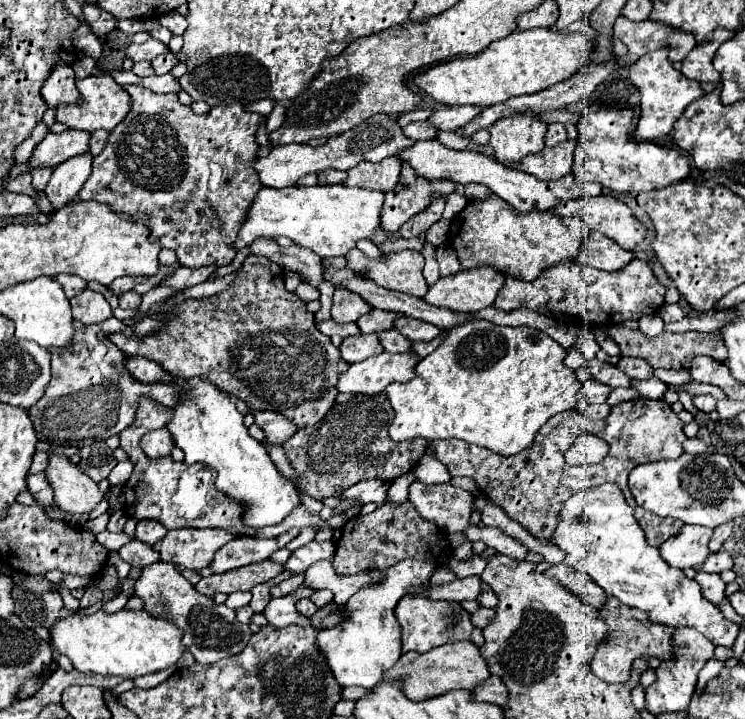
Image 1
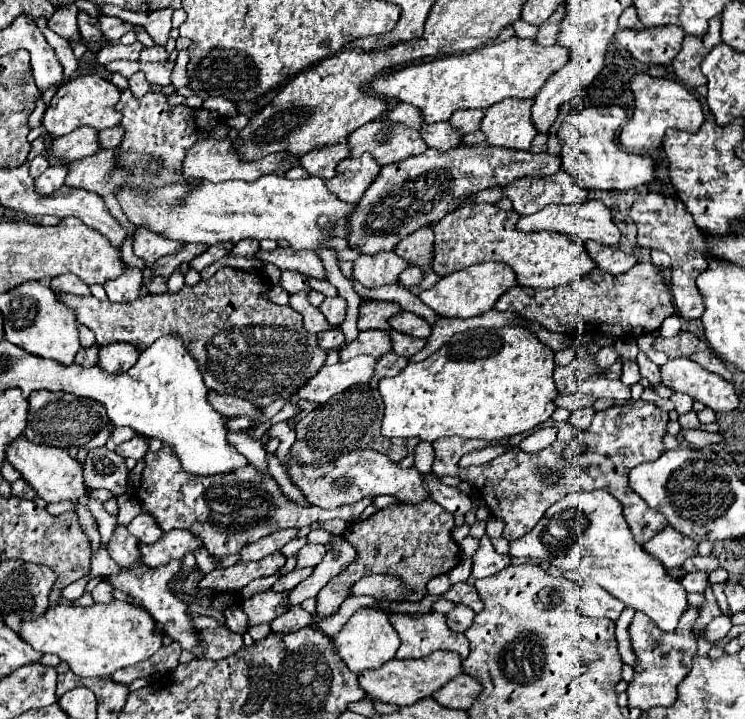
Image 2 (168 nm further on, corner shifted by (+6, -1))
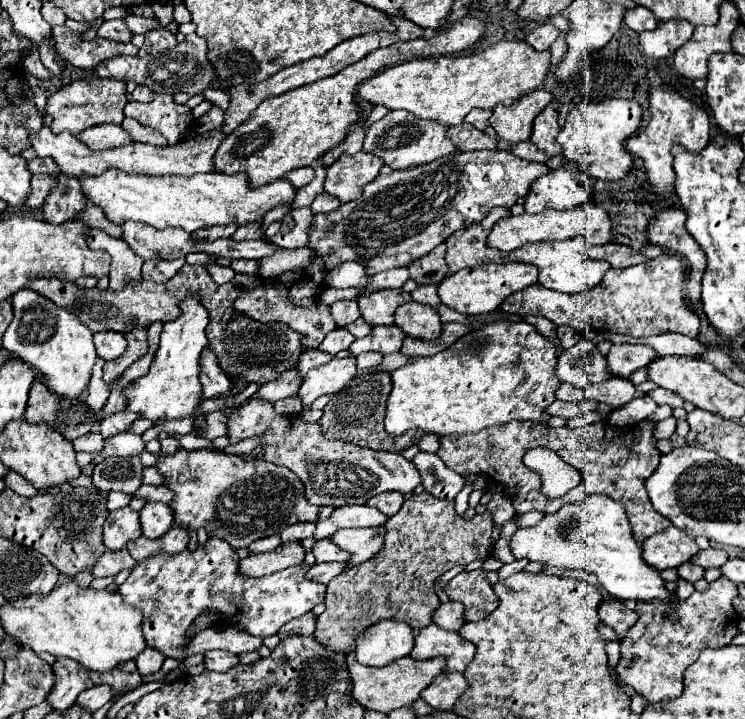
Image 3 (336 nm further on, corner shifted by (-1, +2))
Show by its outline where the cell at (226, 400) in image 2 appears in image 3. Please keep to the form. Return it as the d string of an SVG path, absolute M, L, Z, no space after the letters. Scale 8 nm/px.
M205 347L201 351L201 373L199 373L199 379L201 379L201 387L203 387L203 393L201 393L201 399L211 399L215 395L221 395L229 389L229 377L219 369L219 363L217 363L217 357L215 353Z

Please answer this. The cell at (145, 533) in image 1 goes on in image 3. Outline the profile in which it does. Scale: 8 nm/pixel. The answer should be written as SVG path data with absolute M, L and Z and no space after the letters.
M145 503L145 507L139 511L141 515L141 529L143 535L149 539L161 537L169 527L173 527L173 511L167 503Z

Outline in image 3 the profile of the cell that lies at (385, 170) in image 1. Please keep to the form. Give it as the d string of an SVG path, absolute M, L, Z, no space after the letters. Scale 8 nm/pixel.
M357 153L357 155L341 155L333 165L327 167L325 191L335 195L339 201L353 201L361 197L361 189L371 183L383 161L373 153Z

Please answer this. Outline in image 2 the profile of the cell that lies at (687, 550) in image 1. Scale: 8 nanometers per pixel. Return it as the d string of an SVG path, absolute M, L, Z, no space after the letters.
M666 526L652 540L644 544L644 550L658 558L664 568L680 568L688 558L696 556L696 542L686 540L680 532Z

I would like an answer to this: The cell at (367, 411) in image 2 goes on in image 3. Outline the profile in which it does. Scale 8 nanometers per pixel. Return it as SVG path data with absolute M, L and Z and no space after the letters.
M365 373L363 377L355 377L341 393L337 393L327 407L323 409L323 417L319 425L323 427L325 437L353 441L355 445L379 449L379 451L403 451L405 447L417 443L423 431L407 431L401 435L389 435L383 427L387 395L391 393L391 375L389 373Z

